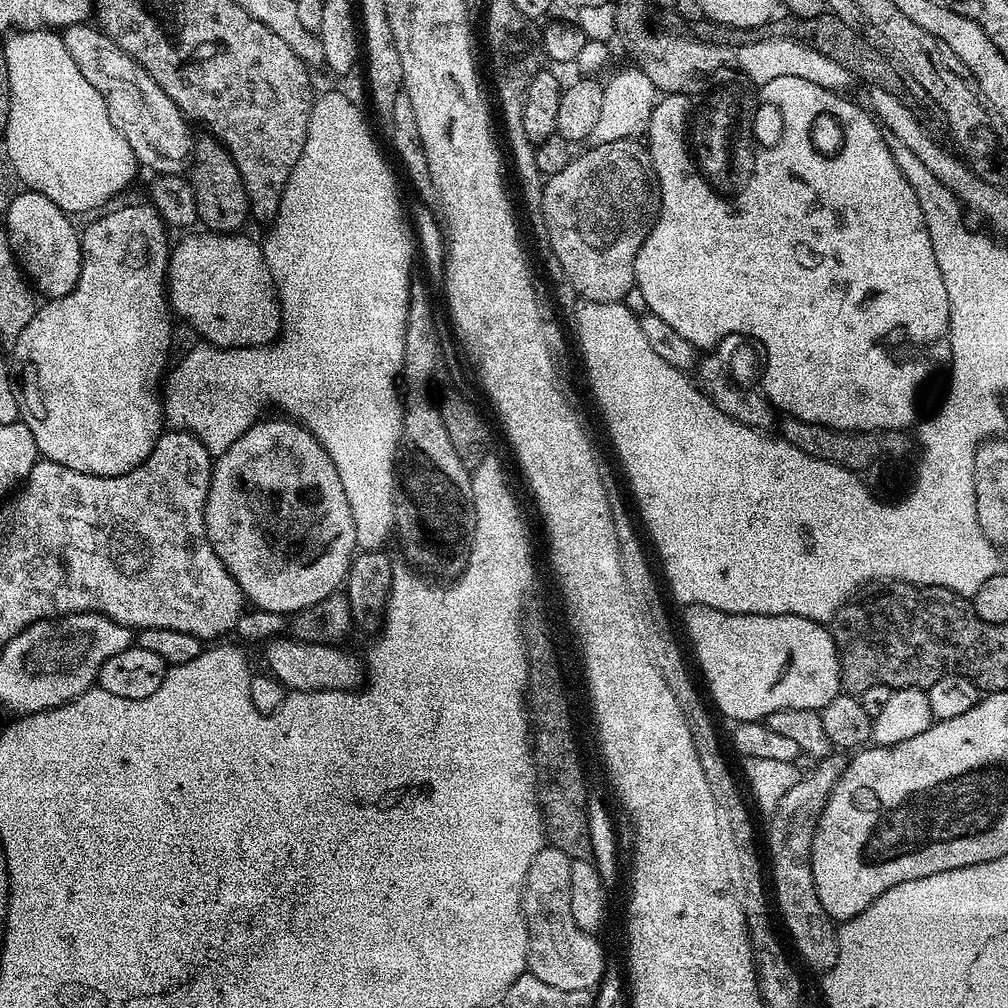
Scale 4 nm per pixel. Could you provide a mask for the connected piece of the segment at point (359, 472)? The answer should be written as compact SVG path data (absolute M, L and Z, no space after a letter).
M324 92L315 97L312 102L312 113L308 123L308 137L304 143L304 152L298 158L294 170L284 187L280 205L276 211L276 219L271 221L268 237L262 240L266 266L276 282L276 290L280 298L282 313L282 335L271 346L259 348L217 348L215 346L197 346L186 354L171 369L170 379L166 384L166 395L162 400L162 416L168 420L173 429L191 432L199 438L209 456L218 458L246 430L258 423L265 415L268 407L277 408L277 413L291 418L297 424L303 424L308 433L322 445L326 454L334 462L338 470L338 478L342 478L342 490L346 490L346 502L350 502L350 510L354 514L354 534L357 549L374 552L385 547L388 539L393 539L396 526L396 497L394 489L398 480L394 473L398 468L398 449L402 444L404 430L404 405L402 392L398 387L401 379L401 368L404 358L404 343L406 342L407 312L409 306L409 289L414 283L412 277L412 250L414 254L414 232L406 219L406 212L400 209L400 192L396 189L396 180L388 169L382 153L376 149L376 140L360 113L360 108L348 96L340 92Z

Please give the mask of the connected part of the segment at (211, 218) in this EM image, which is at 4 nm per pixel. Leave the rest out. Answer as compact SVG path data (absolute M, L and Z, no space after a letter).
M215 138L207 139L197 139L190 156L190 165L192 164L190 183L192 191L196 194L196 215L199 223L201 225L204 223L205 229L221 234L232 234L243 229L240 227L250 220L246 186L227 148Z

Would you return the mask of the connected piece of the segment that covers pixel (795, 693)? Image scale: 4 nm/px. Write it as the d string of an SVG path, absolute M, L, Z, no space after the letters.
M694 604L683 609L684 628L716 708L732 722L767 721L774 710L819 710L841 695L840 659L831 631L821 621L794 614L763 616L714 610Z

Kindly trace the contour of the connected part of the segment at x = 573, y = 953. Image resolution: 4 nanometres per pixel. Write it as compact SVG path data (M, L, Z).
M545 846L538 854L534 854L534 862L530 862L530 870L526 870L524 893L521 896L521 907L524 908L524 923L528 927L528 967L527 971L533 976L542 978L546 986L558 986L558 990L595 989L603 978L606 954L604 948L596 941L595 935L578 928L570 912L571 884L574 879L574 861L562 850Z

